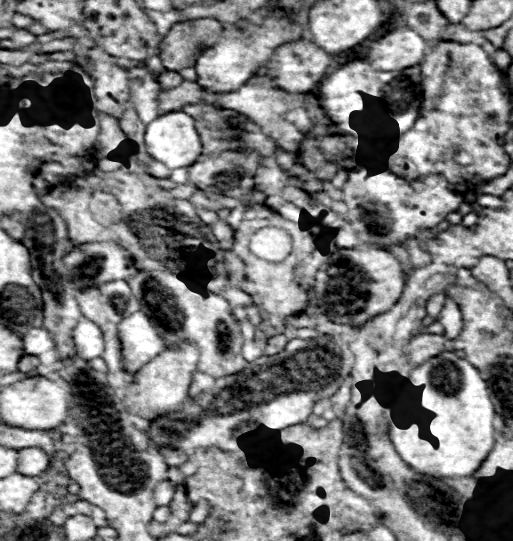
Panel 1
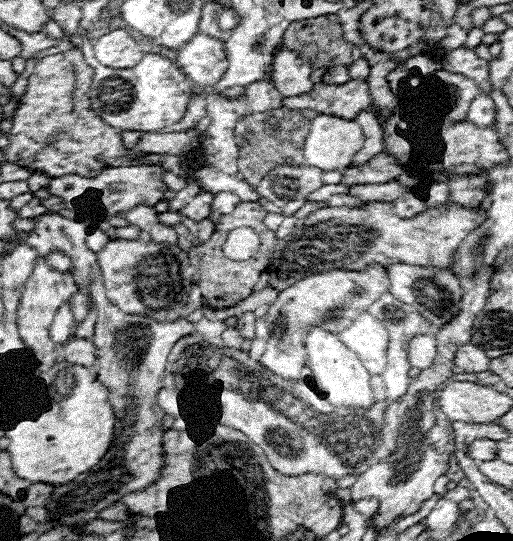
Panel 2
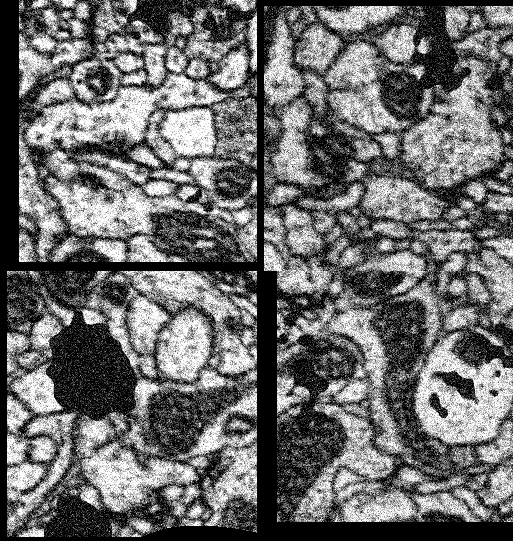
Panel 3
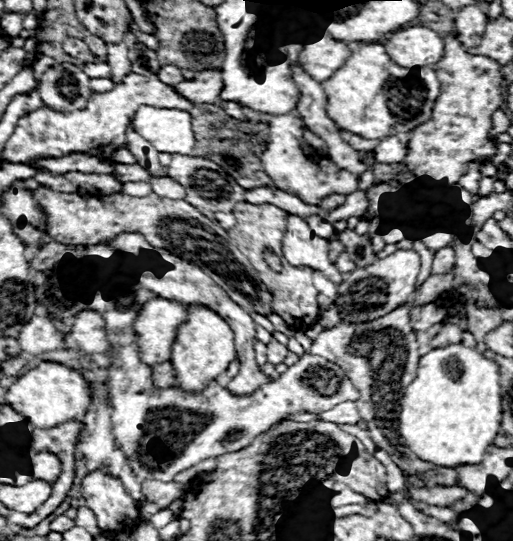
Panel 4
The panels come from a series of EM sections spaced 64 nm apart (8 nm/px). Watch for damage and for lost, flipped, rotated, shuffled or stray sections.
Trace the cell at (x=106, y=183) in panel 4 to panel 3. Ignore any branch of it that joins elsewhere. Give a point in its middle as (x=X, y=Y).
(x=112, y=181)

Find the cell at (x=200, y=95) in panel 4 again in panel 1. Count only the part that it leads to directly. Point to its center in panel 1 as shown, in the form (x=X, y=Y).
(x=240, y=53)

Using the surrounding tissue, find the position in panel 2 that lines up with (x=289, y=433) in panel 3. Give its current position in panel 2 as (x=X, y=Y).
(x=251, y=466)

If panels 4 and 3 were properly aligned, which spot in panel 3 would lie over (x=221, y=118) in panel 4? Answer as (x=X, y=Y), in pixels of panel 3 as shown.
(x=243, y=108)

